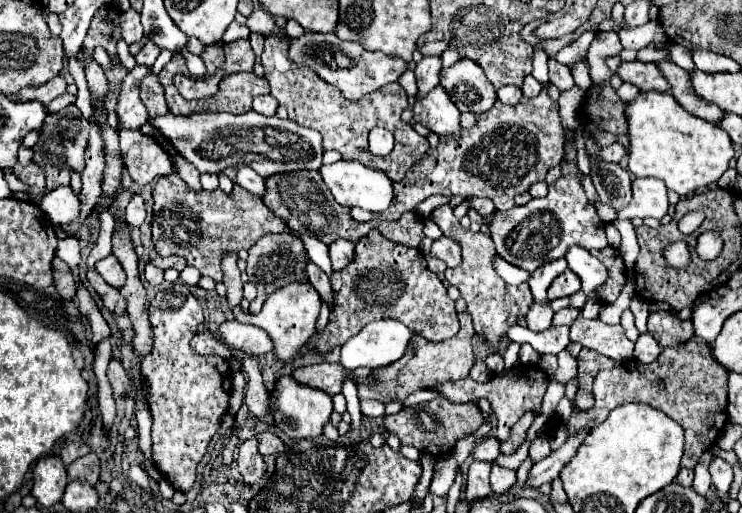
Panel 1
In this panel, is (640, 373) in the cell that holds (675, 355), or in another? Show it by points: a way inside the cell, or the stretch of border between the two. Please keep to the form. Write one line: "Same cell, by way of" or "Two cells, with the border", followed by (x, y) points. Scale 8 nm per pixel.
Same cell, by way of (662, 371)

